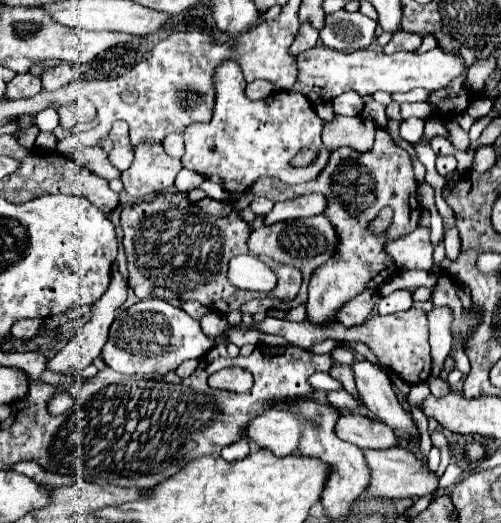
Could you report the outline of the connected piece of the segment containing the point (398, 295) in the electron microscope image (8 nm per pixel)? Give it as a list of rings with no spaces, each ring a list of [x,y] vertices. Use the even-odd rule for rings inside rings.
[[[396,290],[378,302],[378,314],[394,314],[400,310],[412,308],[412,292],[410,290]]]

